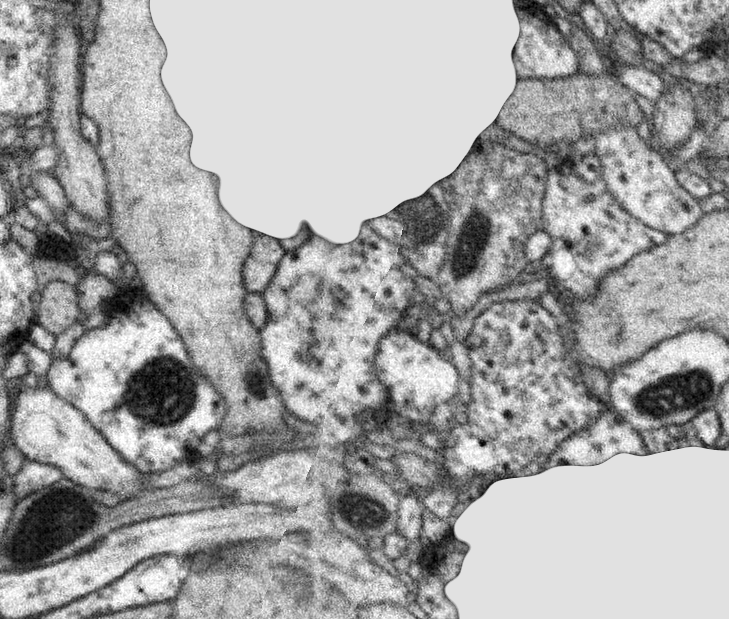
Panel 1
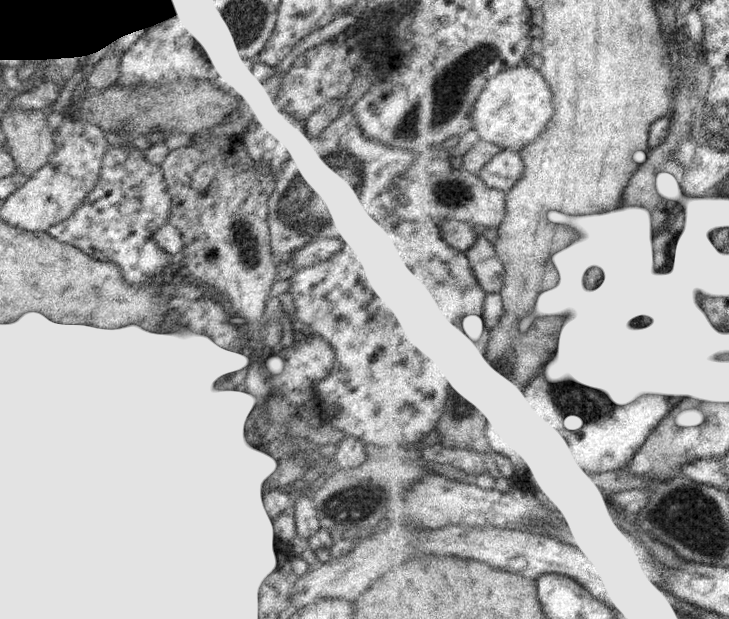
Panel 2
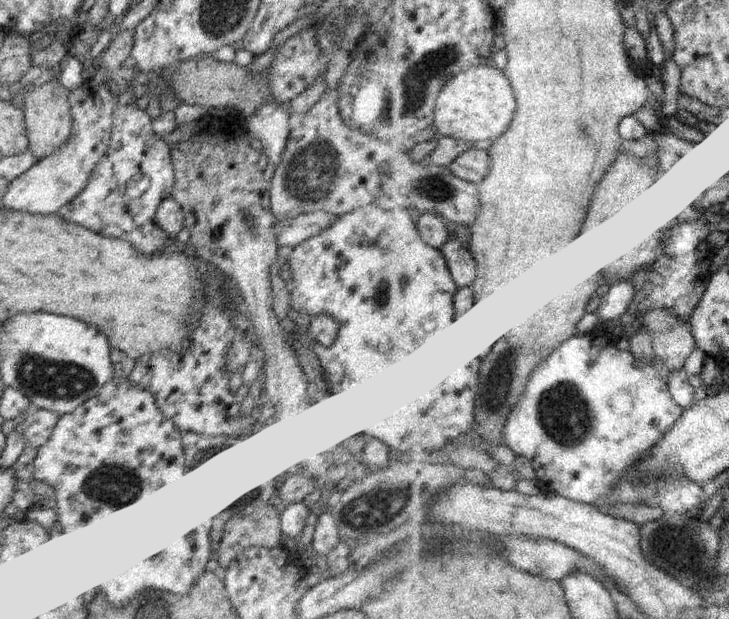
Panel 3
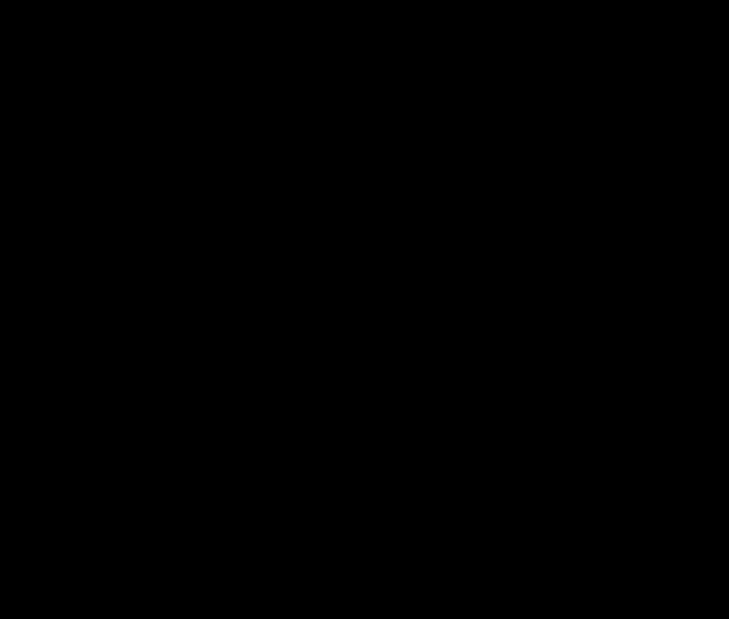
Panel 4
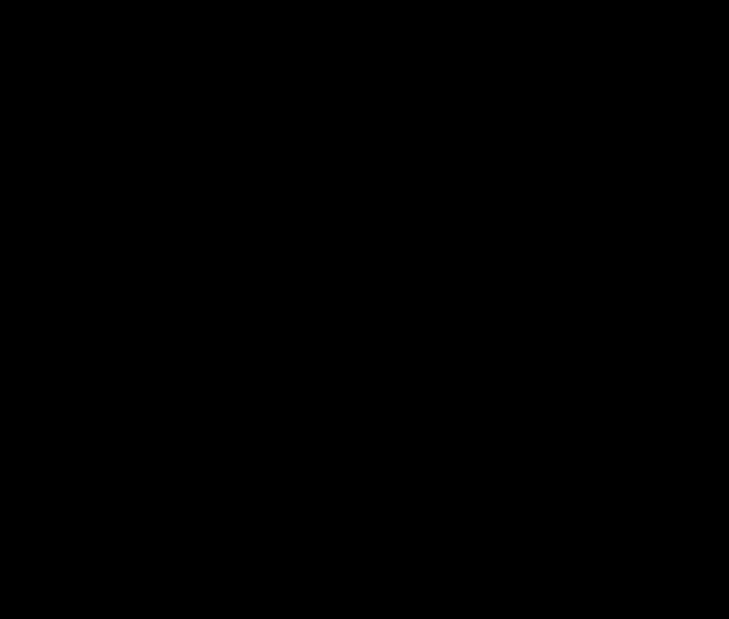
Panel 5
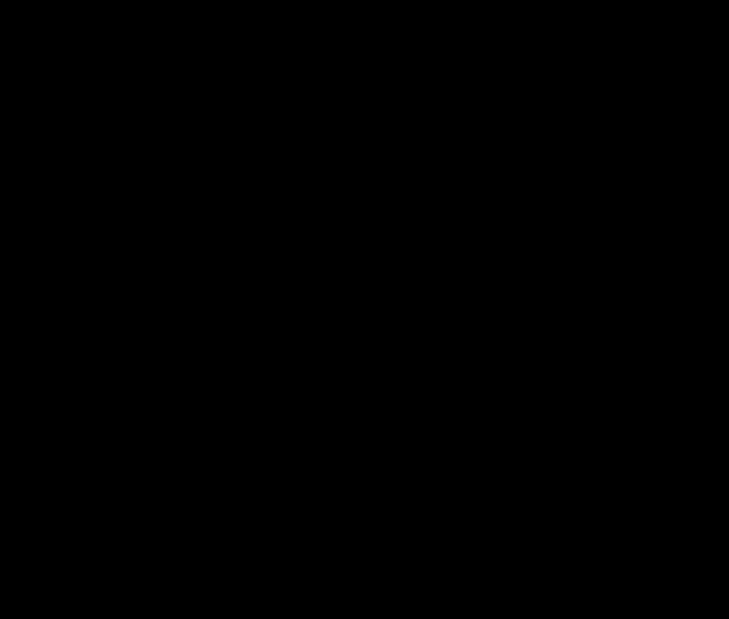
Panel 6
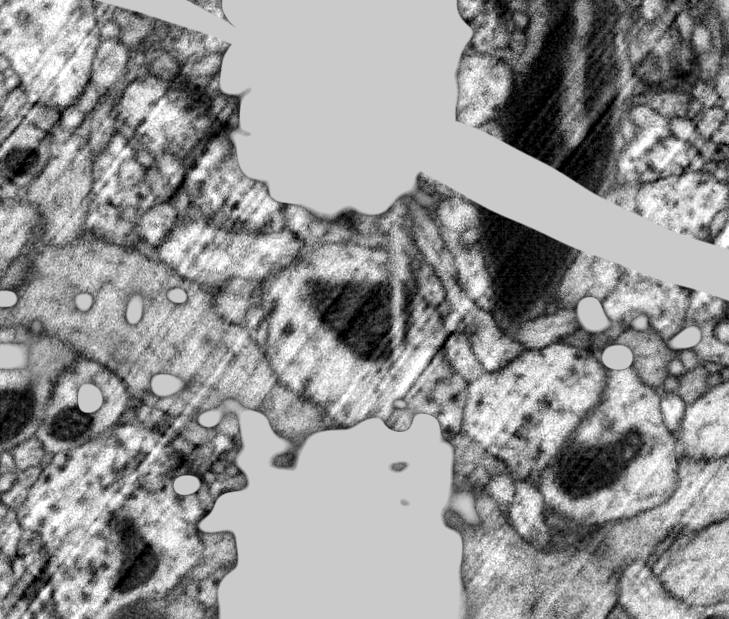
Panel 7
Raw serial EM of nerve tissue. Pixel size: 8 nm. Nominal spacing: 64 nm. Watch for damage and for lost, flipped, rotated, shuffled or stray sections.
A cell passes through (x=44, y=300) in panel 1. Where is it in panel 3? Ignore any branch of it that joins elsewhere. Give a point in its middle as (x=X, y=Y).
(x=673, y=335)

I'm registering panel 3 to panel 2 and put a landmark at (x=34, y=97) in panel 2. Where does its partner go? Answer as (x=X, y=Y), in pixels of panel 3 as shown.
(x=55, y=65)

